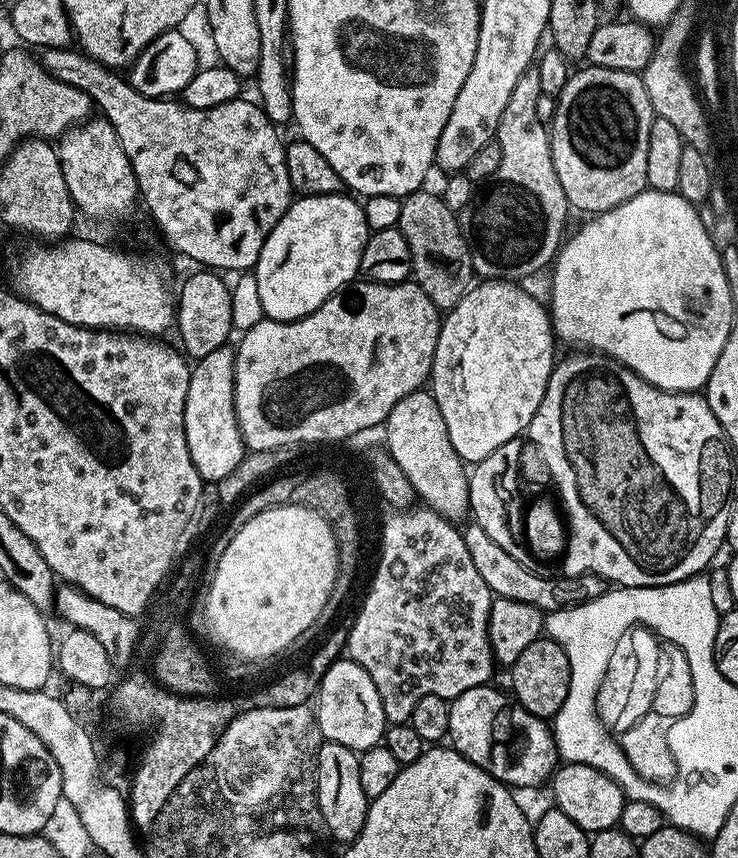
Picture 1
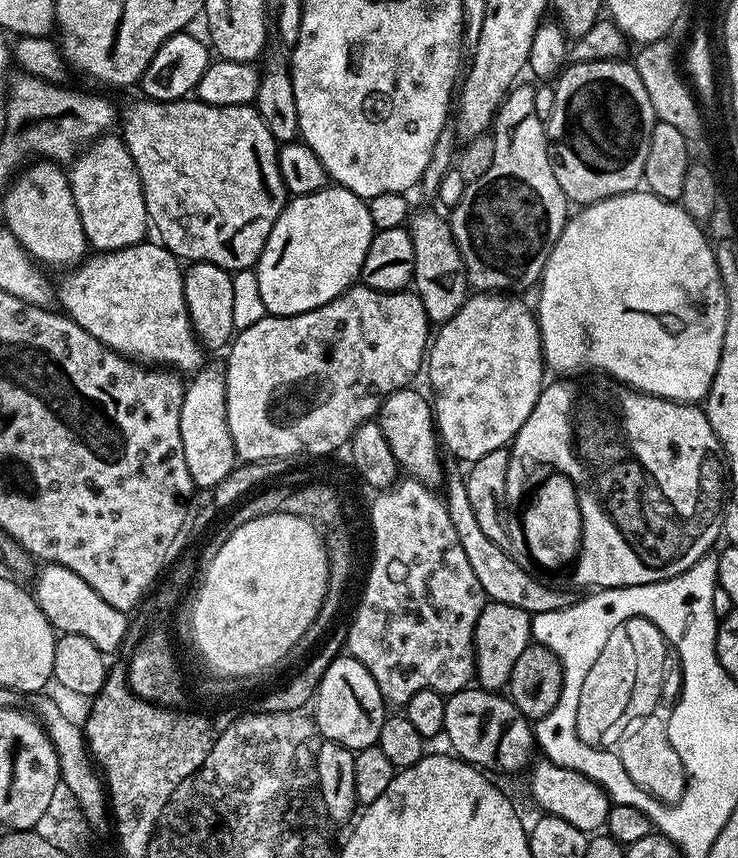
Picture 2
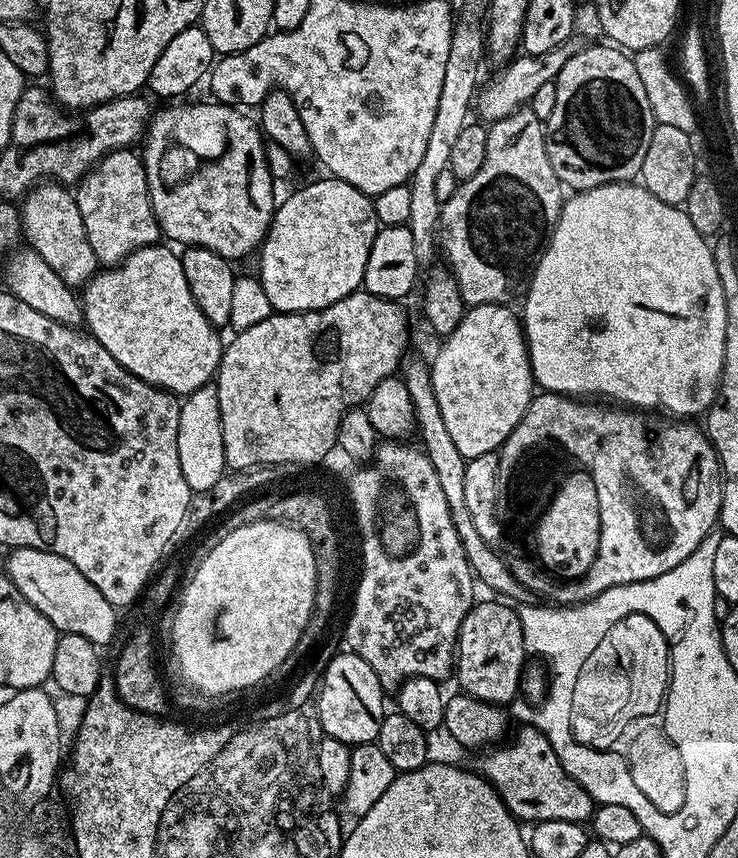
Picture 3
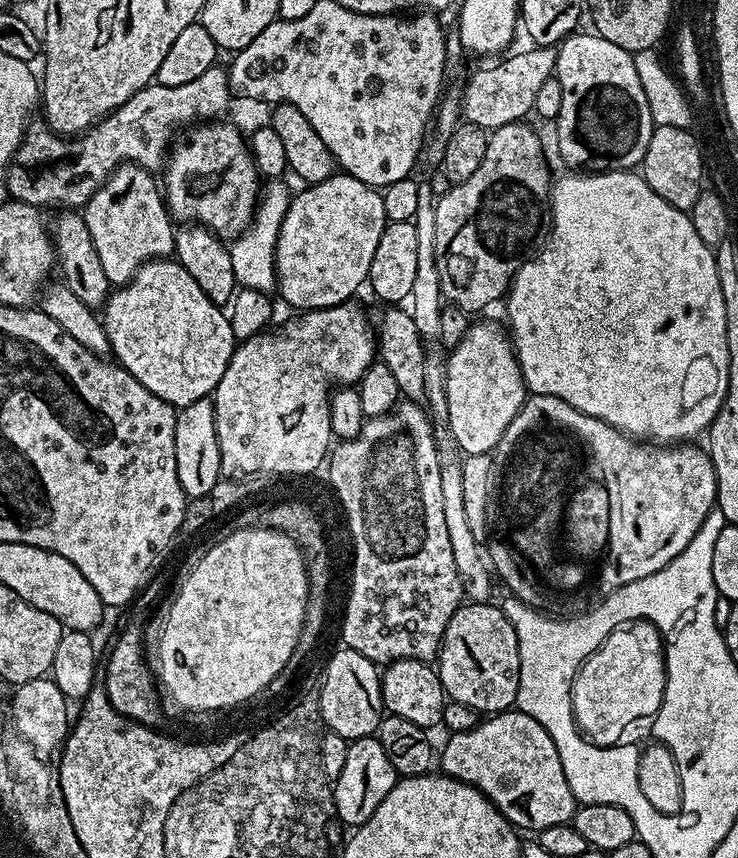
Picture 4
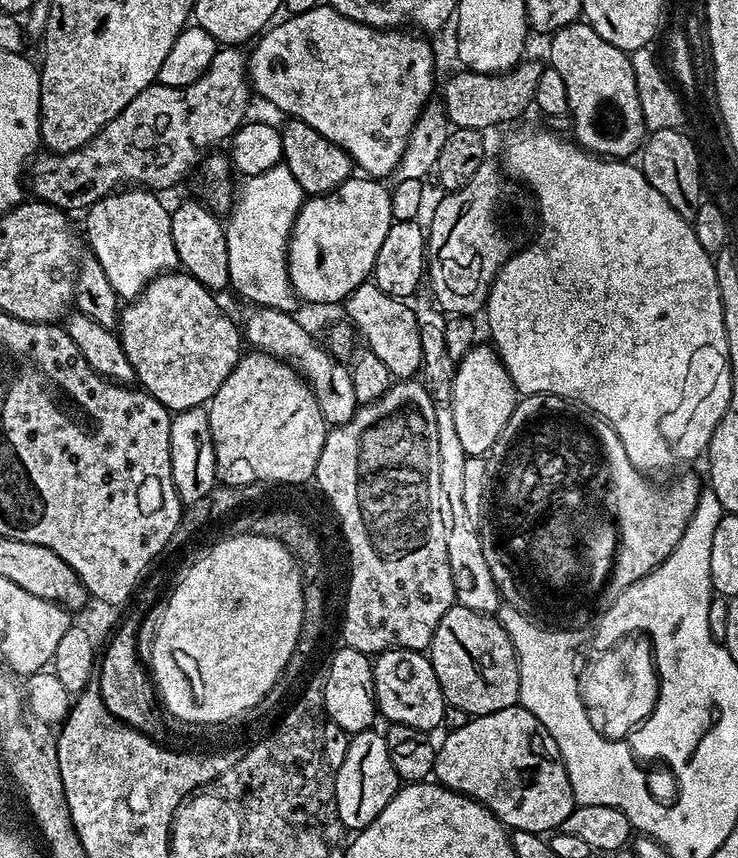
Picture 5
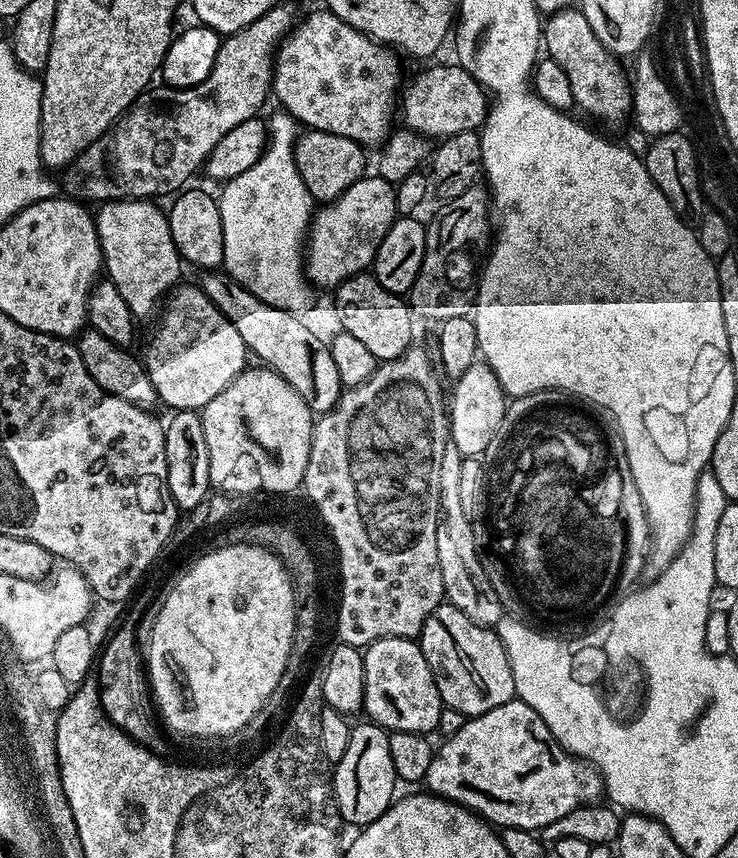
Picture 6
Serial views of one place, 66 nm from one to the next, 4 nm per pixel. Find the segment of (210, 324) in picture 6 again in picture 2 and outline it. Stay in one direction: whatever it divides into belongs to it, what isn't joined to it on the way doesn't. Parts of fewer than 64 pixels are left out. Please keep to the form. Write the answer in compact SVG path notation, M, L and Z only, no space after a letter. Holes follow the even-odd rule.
M141 242L122 250L92 254L71 270L65 271L58 280L58 304L63 315L69 316L86 334L98 338L108 348L129 360L145 366L163 366L177 373L195 374L205 363L206 349L192 329L190 314L186 310L184 274L178 257L159 242Z

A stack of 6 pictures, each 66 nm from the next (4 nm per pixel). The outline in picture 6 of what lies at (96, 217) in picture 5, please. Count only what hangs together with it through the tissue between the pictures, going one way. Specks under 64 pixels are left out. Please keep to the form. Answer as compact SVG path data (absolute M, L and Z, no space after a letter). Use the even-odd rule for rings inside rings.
M151 199L142 200L109 200L95 209L96 229L104 255L103 271L107 279L118 286L118 294L122 294L122 302L132 312L137 321L143 322L147 316L155 317L162 301L181 283L180 268L182 261L179 250L174 246L174 238L170 234L168 217L163 211L155 208Z

